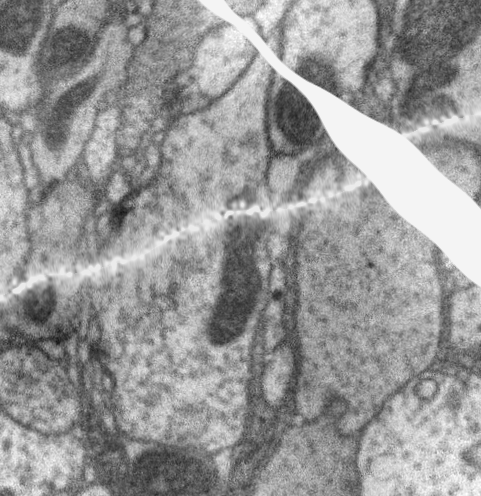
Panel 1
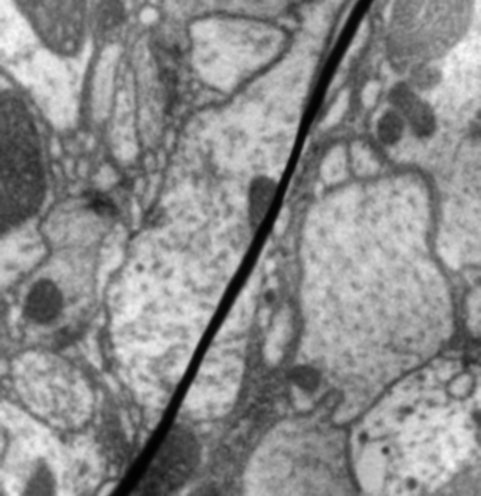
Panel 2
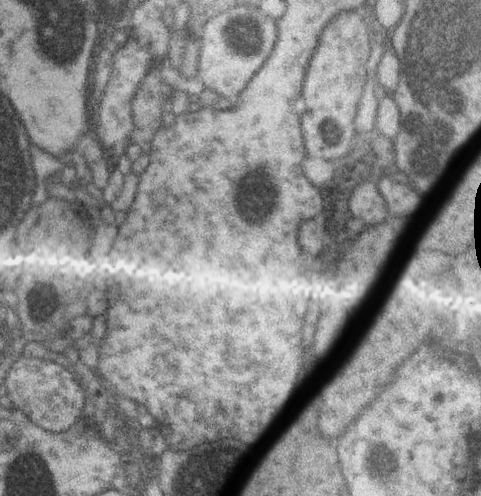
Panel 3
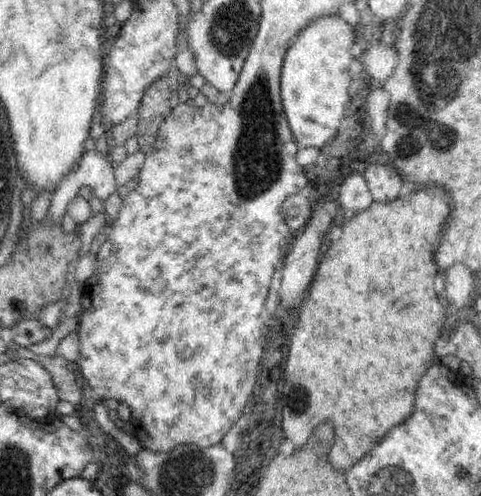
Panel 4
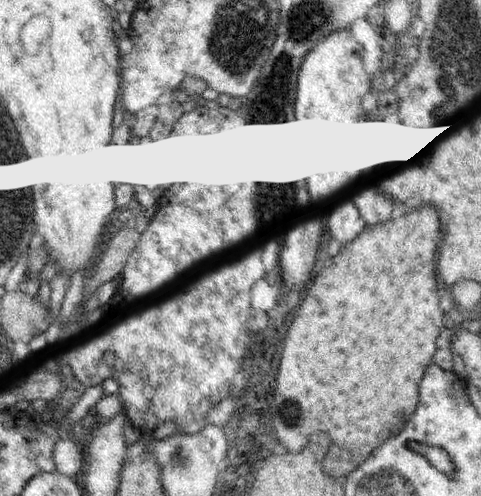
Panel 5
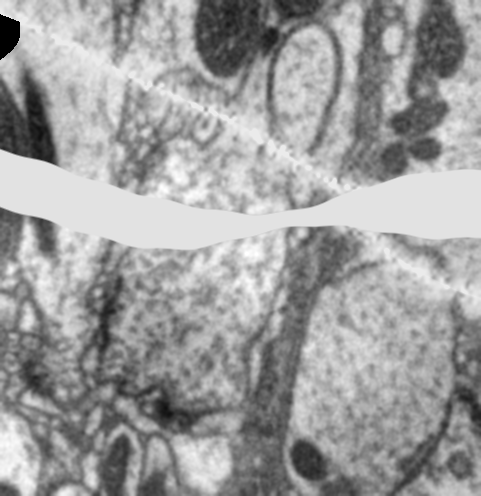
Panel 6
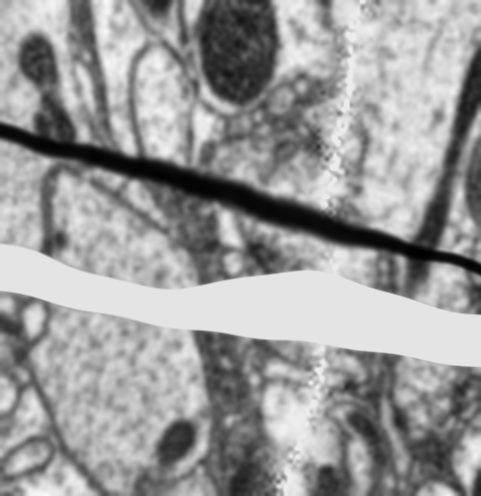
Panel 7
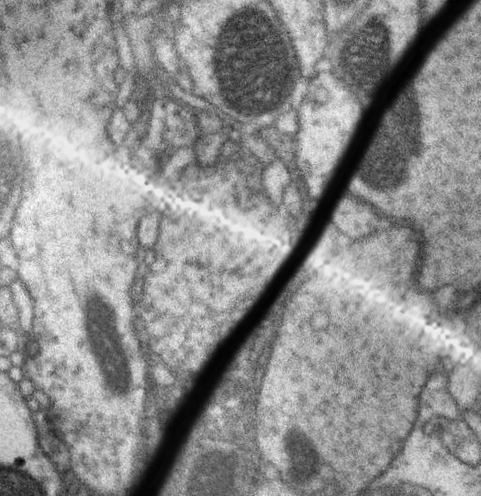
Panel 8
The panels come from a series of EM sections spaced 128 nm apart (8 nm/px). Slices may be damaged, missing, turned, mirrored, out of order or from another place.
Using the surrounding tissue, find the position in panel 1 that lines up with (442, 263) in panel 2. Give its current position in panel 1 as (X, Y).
(440, 272)

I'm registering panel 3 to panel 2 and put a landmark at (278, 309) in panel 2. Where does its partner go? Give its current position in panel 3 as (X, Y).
(329, 323)

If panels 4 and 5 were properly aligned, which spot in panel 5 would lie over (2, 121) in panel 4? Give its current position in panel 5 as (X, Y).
(20, 127)

